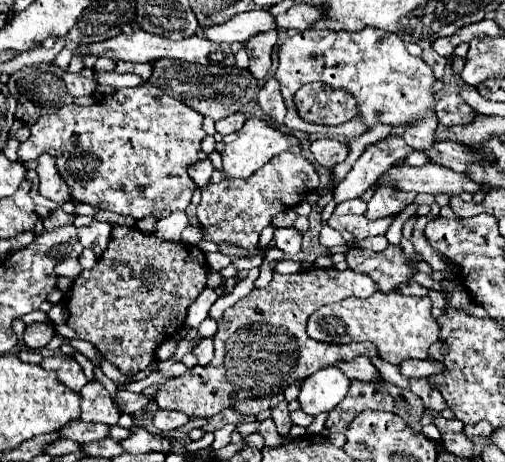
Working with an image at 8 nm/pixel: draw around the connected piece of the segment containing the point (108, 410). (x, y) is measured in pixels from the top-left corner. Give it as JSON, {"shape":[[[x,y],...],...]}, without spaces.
{"shape":[[[97,381],[87,383],[79,395],[81,395],[81,419],[83,421],[117,425],[119,411],[117,411],[117,407],[113,407],[111,395],[101,383],[97,383]]]}

